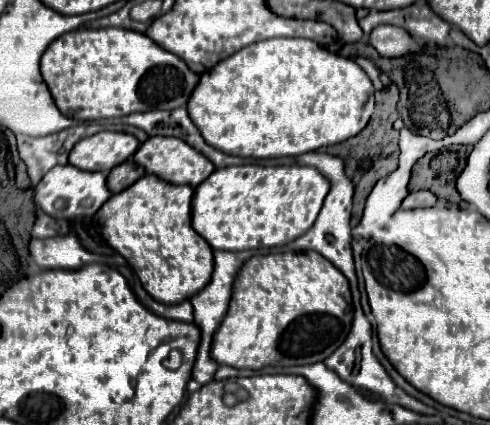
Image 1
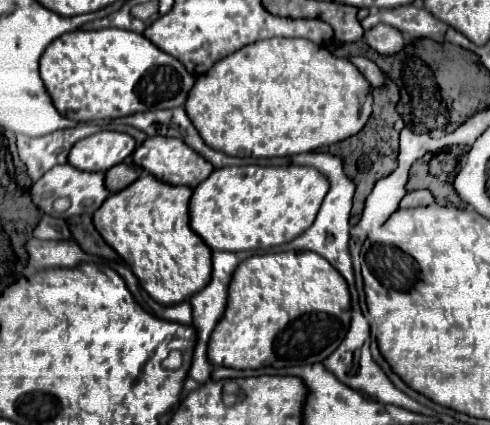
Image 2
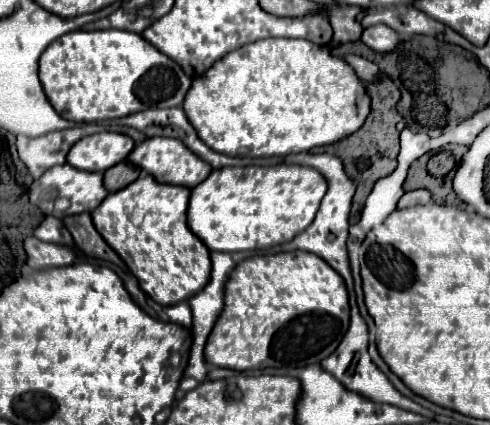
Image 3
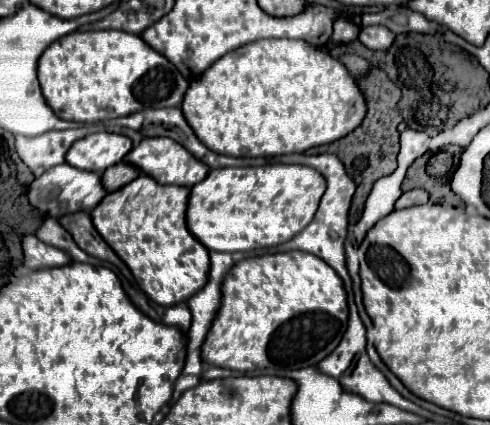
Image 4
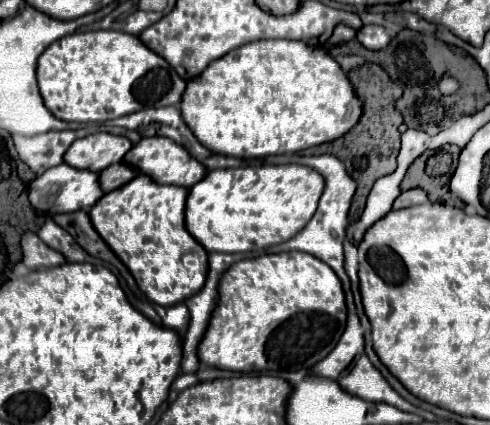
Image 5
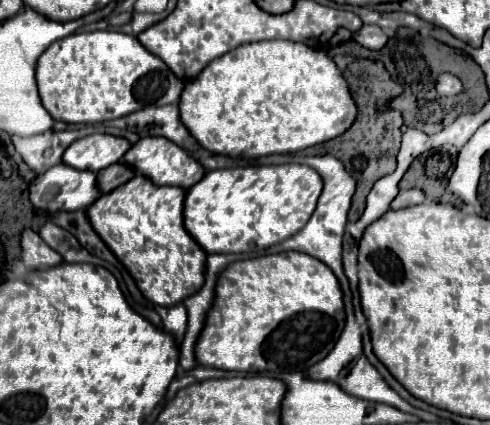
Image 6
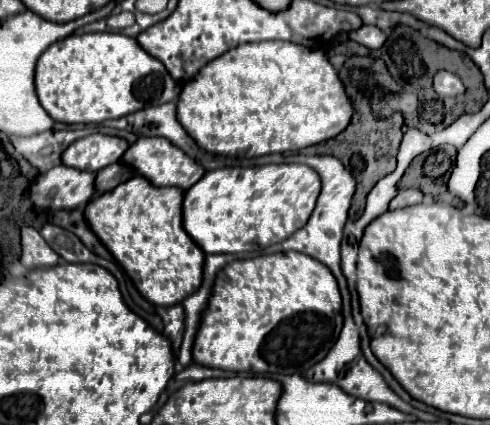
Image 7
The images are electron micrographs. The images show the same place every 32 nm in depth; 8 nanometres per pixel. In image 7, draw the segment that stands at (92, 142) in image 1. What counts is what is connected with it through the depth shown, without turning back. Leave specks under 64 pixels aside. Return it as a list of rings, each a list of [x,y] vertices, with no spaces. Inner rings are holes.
[[[90,134],[86,138],[76,140],[76,144],[70,144],[70,148],[62,156],[62,162],[78,170],[98,172],[108,164],[118,162],[126,150],[128,142],[124,138]]]

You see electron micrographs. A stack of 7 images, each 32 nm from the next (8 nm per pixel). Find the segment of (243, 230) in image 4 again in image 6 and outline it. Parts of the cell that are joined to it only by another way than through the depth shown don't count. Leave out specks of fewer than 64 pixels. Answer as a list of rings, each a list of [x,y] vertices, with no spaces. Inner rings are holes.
[[[304,164],[280,165],[248,165],[212,170],[194,184],[184,202],[184,226],[190,236],[210,254],[210,252],[246,252],[252,250],[254,244],[260,248],[284,242],[286,238],[294,236],[304,224],[310,220],[312,212],[316,210],[316,202],[322,192],[322,178]]]

